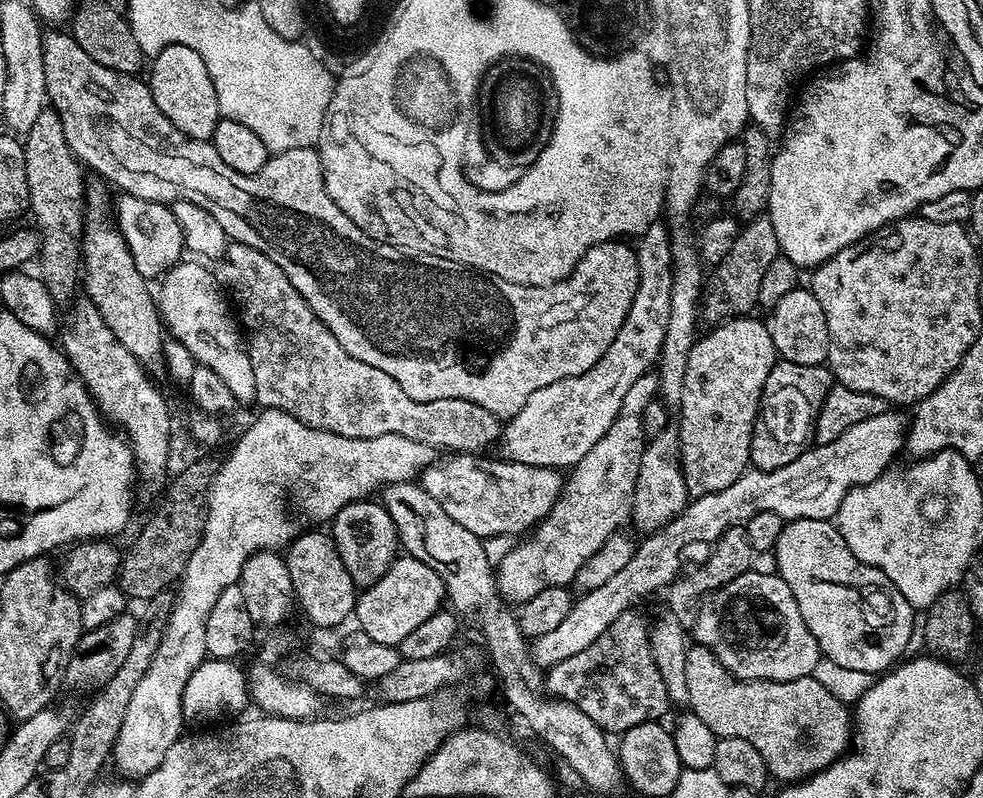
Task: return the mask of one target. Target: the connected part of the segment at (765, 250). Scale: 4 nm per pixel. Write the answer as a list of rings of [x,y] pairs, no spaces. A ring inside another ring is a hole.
[[[755,218],[747,221],[737,234],[733,248],[711,270],[712,277],[707,277],[703,285],[702,316],[715,326],[733,316],[746,316],[759,305],[759,286],[770,262],[781,256],[778,246],[778,234],[774,234],[774,226],[766,218]]]

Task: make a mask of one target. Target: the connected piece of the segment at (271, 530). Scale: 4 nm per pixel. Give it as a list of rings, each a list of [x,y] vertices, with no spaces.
[[[266,408],[259,414],[261,416],[237,438],[232,453],[224,461],[219,461],[212,475],[204,531],[178,581],[180,590],[177,593],[175,591],[172,611],[164,625],[158,650],[154,650],[154,662],[150,662],[150,670],[142,674],[142,682],[138,682],[130,698],[130,706],[126,706],[126,718],[122,718],[122,730],[112,748],[110,760],[113,765],[116,763],[117,770],[121,772],[119,775],[129,781],[139,782],[149,776],[160,765],[162,758],[166,758],[166,750],[170,750],[170,746],[174,746],[174,742],[178,742],[185,731],[182,690],[186,690],[190,674],[194,674],[194,670],[198,670],[200,663],[208,656],[206,618],[210,618],[210,610],[214,610],[218,594],[222,594],[226,586],[239,581],[242,566],[253,554],[279,549],[296,539],[298,527],[295,518],[288,513],[288,492],[296,492],[296,504],[306,515],[331,522],[336,519],[342,506],[379,493],[385,484],[415,481],[438,456],[437,449],[429,444],[414,442],[414,438],[404,438],[402,434],[382,434],[378,438],[346,438],[342,434],[311,428],[306,422],[277,408]]]

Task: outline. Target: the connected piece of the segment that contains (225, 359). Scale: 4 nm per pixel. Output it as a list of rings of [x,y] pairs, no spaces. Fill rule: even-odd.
[[[196,258],[189,259],[173,265],[159,281],[159,284],[161,283],[160,292],[158,288],[160,318],[164,321],[164,327],[170,333],[171,339],[182,342],[182,346],[186,346],[186,350],[190,350],[190,354],[196,359],[199,367],[214,370],[214,374],[218,374],[222,378],[222,382],[226,382],[226,386],[230,386],[230,394],[234,394],[237,402],[241,405],[248,403],[251,405],[256,398],[254,366],[250,366],[248,349],[242,343],[242,328],[234,315],[233,305],[218,276],[218,281],[216,281],[215,274],[207,268],[209,265]]]

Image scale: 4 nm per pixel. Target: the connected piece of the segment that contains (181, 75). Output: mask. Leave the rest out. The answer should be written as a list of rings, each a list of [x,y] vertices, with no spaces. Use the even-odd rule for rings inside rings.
[[[171,44],[161,50],[151,64],[152,77],[147,77],[146,83],[154,102],[158,102],[158,110],[162,110],[162,114],[166,114],[166,118],[170,118],[170,122],[182,130],[182,134],[195,140],[211,141],[222,117],[218,94],[214,90],[210,70],[206,70],[206,62],[202,62],[202,54],[190,46]]]

